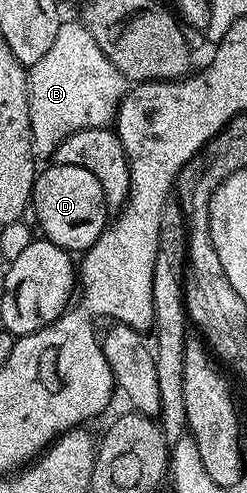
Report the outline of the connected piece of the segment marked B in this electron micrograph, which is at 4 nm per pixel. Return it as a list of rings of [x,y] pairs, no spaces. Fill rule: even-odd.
[[[60,22],[53,45],[41,61],[30,67],[27,76],[31,148],[36,160],[50,160],[57,145],[81,129],[108,126],[128,90],[129,80],[115,68],[109,57],[105,57],[105,53],[101,53],[101,45],[93,41],[93,33],[89,33],[82,22]]]

